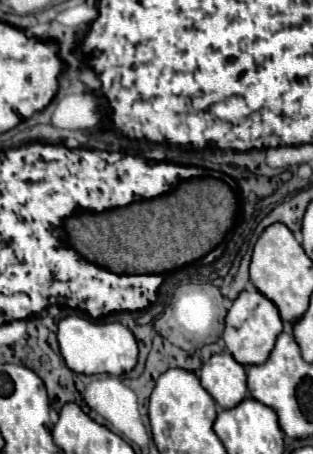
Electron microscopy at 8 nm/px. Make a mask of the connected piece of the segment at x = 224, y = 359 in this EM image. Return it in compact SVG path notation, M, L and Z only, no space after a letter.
M230 353L212 355L198 371L202 387L222 409L232 409L246 397L246 373Z

